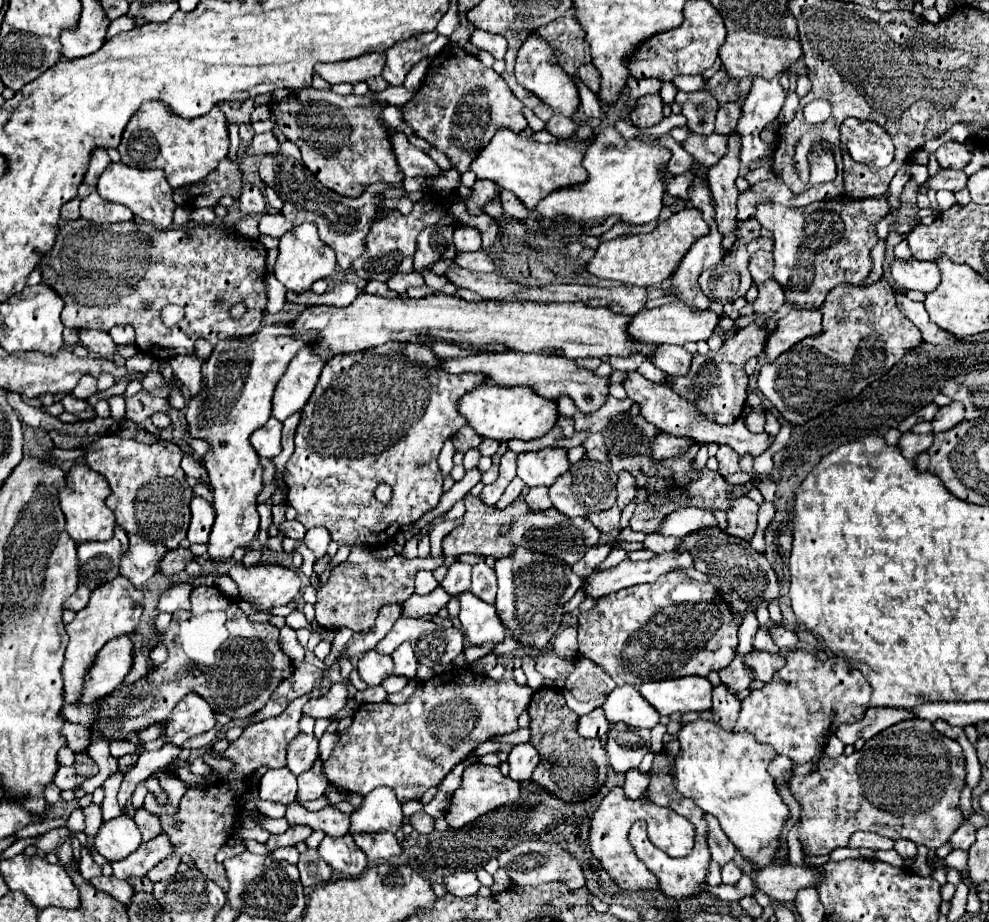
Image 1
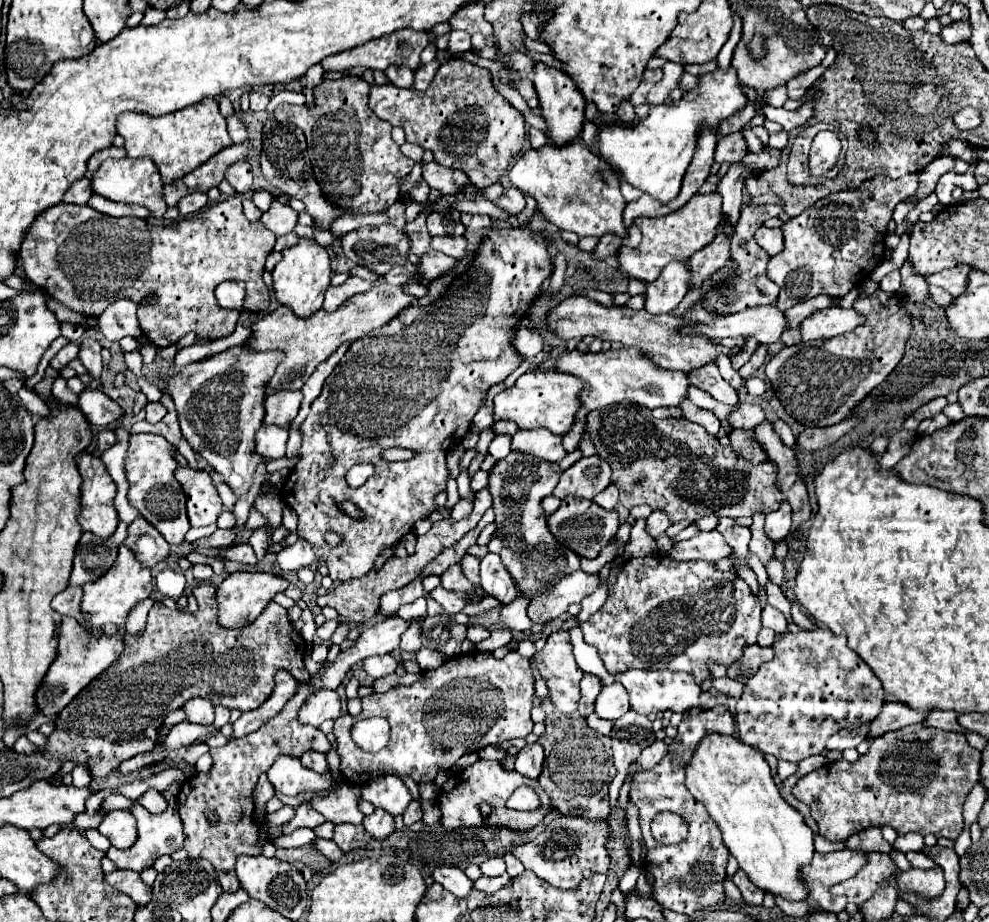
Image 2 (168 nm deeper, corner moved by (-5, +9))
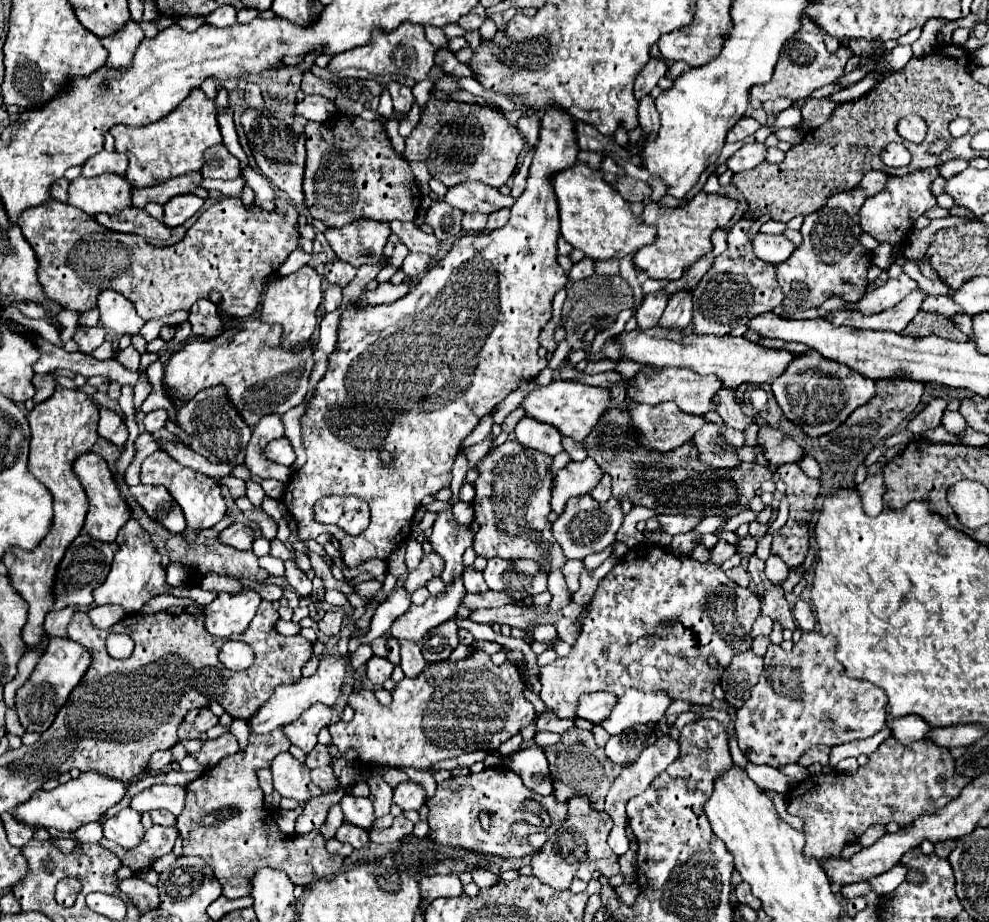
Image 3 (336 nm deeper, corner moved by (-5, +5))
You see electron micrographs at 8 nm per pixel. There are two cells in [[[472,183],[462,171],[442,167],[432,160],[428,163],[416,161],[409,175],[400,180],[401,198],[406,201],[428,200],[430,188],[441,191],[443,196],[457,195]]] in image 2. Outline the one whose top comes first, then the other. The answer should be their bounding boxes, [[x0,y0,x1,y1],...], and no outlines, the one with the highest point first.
[[422,160,472,197],[400,161,429,202]]

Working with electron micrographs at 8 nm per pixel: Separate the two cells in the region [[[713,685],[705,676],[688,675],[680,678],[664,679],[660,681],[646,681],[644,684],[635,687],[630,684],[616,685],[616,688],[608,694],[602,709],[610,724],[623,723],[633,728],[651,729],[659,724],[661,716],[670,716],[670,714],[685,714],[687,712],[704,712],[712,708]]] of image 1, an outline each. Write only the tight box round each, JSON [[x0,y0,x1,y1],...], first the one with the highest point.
[[637,676,713,716],[602,684,661,729]]

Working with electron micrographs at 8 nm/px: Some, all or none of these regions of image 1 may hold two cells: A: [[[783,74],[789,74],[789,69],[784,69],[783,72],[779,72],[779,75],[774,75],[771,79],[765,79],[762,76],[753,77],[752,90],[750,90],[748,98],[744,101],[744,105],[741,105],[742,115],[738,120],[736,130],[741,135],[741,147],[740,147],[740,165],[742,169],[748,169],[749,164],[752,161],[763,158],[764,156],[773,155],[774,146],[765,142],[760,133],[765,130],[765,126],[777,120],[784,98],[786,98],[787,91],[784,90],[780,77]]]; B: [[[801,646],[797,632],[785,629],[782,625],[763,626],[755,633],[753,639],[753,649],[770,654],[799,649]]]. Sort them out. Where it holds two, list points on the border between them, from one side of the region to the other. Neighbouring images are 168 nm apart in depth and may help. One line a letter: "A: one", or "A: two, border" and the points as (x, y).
A: one
B: two, border (770, 626), (769, 633), (771, 639), (782, 651)

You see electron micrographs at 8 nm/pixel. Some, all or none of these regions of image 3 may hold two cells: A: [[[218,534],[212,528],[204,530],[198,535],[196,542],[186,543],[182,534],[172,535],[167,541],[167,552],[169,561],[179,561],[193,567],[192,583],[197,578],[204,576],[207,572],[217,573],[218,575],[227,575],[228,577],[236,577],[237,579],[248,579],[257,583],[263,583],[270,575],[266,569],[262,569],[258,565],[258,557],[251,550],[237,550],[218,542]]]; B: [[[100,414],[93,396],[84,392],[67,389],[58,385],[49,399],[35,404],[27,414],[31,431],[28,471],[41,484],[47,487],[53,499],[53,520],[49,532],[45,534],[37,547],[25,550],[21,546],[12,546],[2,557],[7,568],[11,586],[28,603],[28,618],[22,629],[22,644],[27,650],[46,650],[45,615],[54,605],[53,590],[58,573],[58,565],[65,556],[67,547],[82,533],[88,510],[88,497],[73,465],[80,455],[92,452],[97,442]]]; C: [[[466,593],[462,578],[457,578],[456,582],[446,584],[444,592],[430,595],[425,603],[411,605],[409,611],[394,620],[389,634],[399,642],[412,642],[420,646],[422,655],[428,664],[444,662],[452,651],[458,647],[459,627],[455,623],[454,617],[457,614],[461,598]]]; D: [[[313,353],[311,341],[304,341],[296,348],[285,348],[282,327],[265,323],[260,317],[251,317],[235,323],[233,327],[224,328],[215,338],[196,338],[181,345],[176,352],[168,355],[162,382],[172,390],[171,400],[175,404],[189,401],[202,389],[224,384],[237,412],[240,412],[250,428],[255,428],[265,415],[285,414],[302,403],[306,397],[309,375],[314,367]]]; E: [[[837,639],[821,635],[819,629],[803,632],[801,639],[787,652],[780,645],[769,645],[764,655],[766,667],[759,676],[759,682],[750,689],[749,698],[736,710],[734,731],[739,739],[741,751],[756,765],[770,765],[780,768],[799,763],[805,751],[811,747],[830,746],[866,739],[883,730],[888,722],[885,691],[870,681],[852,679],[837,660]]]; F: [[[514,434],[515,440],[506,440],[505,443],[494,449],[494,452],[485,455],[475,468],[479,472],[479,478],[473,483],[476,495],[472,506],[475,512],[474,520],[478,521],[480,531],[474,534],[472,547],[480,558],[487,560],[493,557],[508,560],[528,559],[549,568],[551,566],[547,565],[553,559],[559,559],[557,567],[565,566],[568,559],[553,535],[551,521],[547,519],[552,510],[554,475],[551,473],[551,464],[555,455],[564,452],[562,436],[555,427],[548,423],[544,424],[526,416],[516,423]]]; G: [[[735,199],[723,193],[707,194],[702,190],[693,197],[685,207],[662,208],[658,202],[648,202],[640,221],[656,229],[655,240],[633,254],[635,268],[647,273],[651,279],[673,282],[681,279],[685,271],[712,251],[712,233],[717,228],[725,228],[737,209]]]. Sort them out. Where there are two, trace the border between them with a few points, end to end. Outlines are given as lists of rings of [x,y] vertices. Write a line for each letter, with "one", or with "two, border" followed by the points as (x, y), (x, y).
A: one
B: one
C: two, border (453, 619), (449, 618), (433, 626), (422, 637), (419, 644)
D: one
E: one
F: two, border (515, 440), (523, 446), (544, 452), (552, 458)
G: one

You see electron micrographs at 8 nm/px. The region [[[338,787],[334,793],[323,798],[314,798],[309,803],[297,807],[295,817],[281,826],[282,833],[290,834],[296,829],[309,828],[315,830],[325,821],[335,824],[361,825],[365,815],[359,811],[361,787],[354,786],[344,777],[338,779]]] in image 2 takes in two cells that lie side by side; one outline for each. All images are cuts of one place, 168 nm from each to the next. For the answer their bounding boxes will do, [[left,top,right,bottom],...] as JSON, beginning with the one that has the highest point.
[[309,777,365,825],[281,803,326,834]]

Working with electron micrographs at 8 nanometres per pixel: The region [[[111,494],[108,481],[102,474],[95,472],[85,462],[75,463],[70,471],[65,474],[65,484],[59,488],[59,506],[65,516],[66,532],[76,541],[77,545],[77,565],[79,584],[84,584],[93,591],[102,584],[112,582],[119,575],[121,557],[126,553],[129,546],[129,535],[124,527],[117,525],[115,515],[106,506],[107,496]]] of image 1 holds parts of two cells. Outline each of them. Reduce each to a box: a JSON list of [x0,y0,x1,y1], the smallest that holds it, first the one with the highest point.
[[59,462,117,545],[77,525,129,591]]

